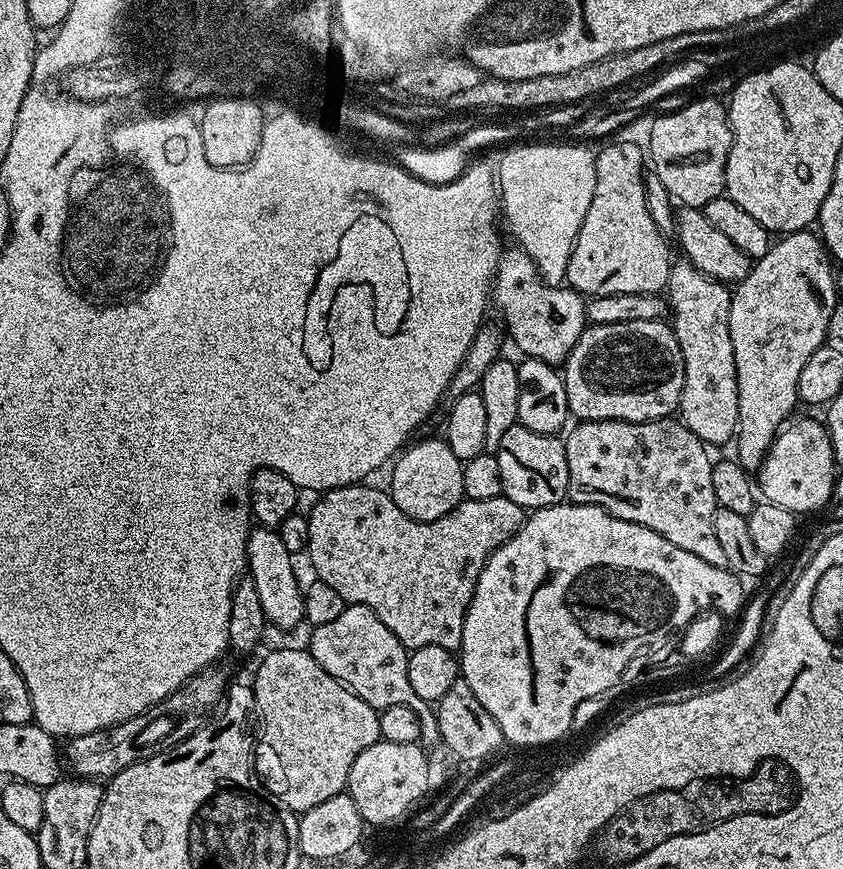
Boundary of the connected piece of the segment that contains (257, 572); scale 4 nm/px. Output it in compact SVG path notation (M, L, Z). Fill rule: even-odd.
M253 527L246 542L247 575L258 589L258 598L262 601L265 621L276 628L296 628L305 623L304 593L302 583L296 577L296 568L292 565L294 553L286 550L279 531L270 528Z

